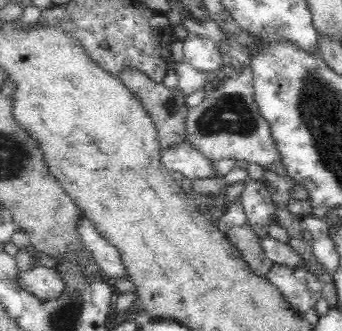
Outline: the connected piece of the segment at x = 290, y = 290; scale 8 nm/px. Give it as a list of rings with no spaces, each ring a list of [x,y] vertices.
[[[278,264],[268,271],[267,278],[277,284],[293,308],[301,310],[303,314],[316,305],[324,286],[315,273]]]

